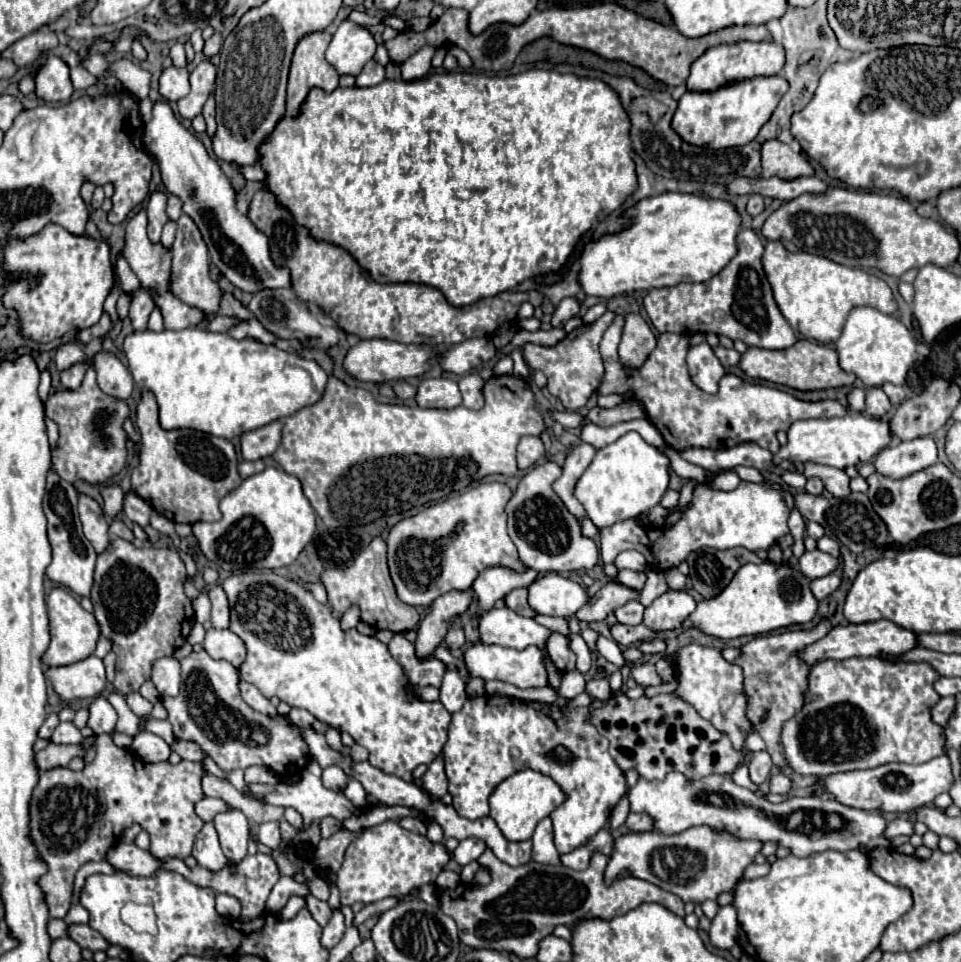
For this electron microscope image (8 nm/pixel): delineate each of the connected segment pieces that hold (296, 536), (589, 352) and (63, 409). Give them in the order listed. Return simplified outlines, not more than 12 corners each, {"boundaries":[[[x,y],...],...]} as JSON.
{"boundaries":[[[278,467],[194,523],[224,571],[286,567],[316,531],[298,477]],[[615,317],[576,327],[554,347],[524,345],[530,369],[568,411],[602,383],[599,343]],[[80,389],[48,395],[60,429],[52,469],[102,485],[126,465],[126,401]]]}

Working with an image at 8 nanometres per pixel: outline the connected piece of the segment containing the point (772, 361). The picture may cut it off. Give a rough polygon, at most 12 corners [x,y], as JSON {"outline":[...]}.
{"outline":[[750,347],[740,367],[800,391],[852,385],[834,347]]}

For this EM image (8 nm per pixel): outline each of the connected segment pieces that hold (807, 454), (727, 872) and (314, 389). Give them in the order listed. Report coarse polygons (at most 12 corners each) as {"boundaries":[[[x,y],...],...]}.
{"boundaries":[[[864,413],[804,419],[774,455],[836,469],[868,463],[892,441]],[[708,827],[614,841],[604,883],[630,875],[702,903],[760,847]],[[204,327],[136,331],[164,429],[224,439],[314,405],[326,371]]]}

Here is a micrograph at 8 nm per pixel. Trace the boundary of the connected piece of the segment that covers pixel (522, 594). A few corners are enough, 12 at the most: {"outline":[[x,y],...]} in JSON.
{"outline":[[514,589],[504,597],[508,609],[522,617],[534,617],[526,589]]}

